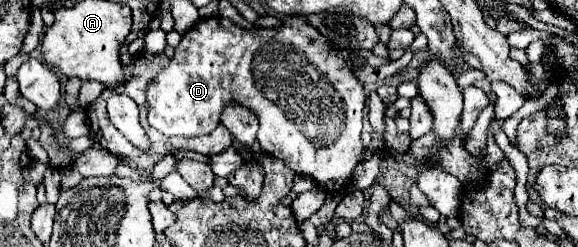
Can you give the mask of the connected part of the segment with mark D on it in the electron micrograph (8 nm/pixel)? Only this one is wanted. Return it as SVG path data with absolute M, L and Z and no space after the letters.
M211 16L199 20L183 34L181 44L175 48L175 56L145 88L149 126L165 136L211 134L219 126L227 102L235 102L257 116L257 140L263 152L283 160L297 174L311 176L325 192L347 190L353 168L363 160L361 120L365 86L355 76L357 66L365 66L359 50L333 46L309 24L307 16L285 16L279 28L241 28L229 18Z

